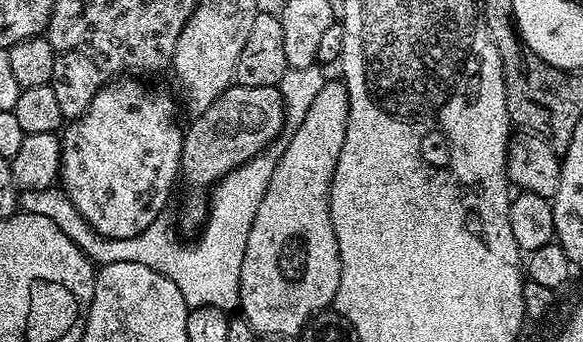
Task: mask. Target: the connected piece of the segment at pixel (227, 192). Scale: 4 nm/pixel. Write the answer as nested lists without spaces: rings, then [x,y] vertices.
[[[280,143],[270,144],[265,151],[248,160],[243,166],[231,170],[219,183],[213,185],[211,189],[213,201],[211,199],[208,201],[205,223],[199,232],[201,237],[194,244],[184,244],[177,237],[176,230],[168,224],[168,219],[165,218],[156,220],[150,228],[143,230],[143,234],[139,234],[135,238],[109,240],[85,221],[83,214],[79,214],[79,210],[75,210],[71,198],[67,198],[67,194],[57,186],[43,190],[22,191],[19,196],[19,208],[20,211],[27,214],[43,214],[43,218],[51,218],[51,222],[55,222],[55,226],[59,226],[59,230],[63,230],[63,234],[67,234],[67,238],[71,238],[71,242],[75,242],[75,246],[79,246],[79,250],[85,253],[86,258],[92,260],[94,265],[100,266],[111,262],[143,262],[143,266],[151,266],[151,270],[159,270],[159,274],[171,278],[171,282],[175,282],[175,286],[179,286],[179,294],[183,294],[183,302],[187,302],[190,310],[217,308],[221,312],[229,314],[232,313],[232,308],[234,311],[241,303],[239,274],[243,270],[247,234],[251,234],[251,222],[255,222],[255,214],[259,211],[259,202],[263,202],[263,194],[267,194],[267,186],[271,186],[271,174],[275,174],[275,166],[277,159],[281,157],[281,149]]]

